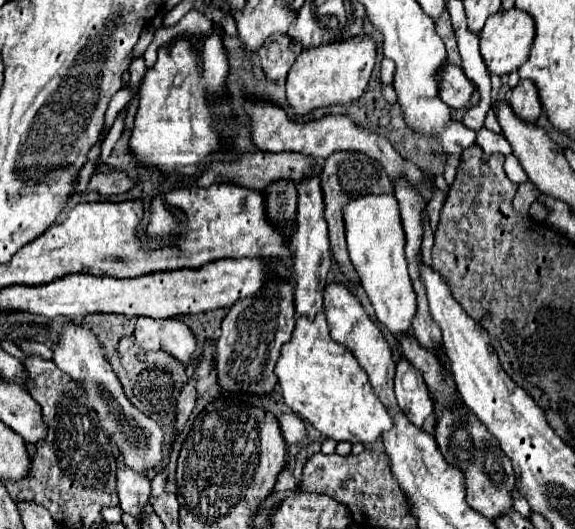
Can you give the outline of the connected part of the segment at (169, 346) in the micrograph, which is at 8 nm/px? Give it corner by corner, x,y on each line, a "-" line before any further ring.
138,318
134,338
144,350
164,350
184,366
192,364
196,352
196,336
180,320

